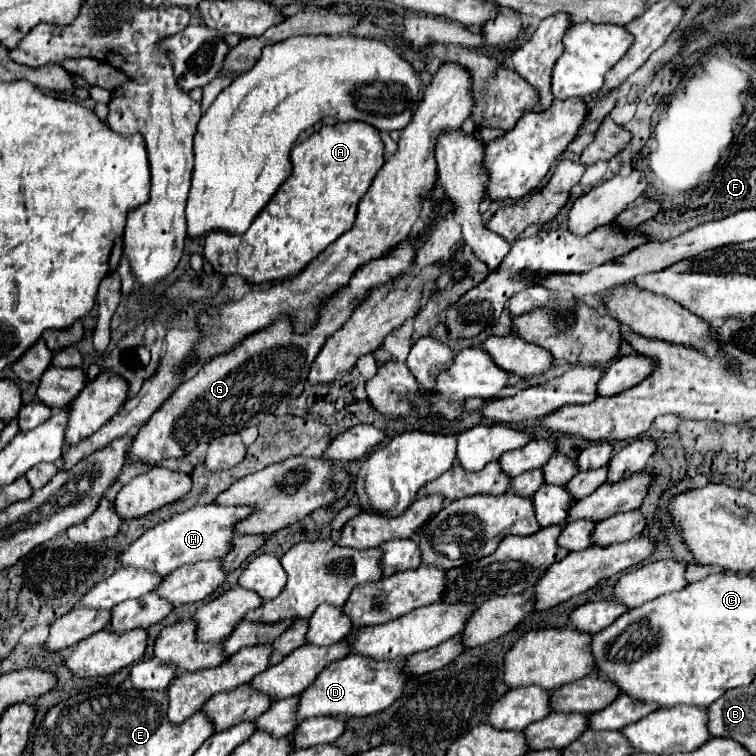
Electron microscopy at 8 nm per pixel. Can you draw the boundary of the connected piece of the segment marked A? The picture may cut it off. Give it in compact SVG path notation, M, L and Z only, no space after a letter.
M364 121L324 125L320 131L316 131L290 151L290 161L290 177L278 187L274 197L256 215L246 233L232 235L226 231L212 231L206 235L204 257L210 261L214 271L220 271L224 275L242 275L254 285L274 279L286 279L300 273L314 257L318 257L332 241L336 241L354 225L358 203L372 185L376 171L380 171L380 167L384 165L384 143L380 131Z

